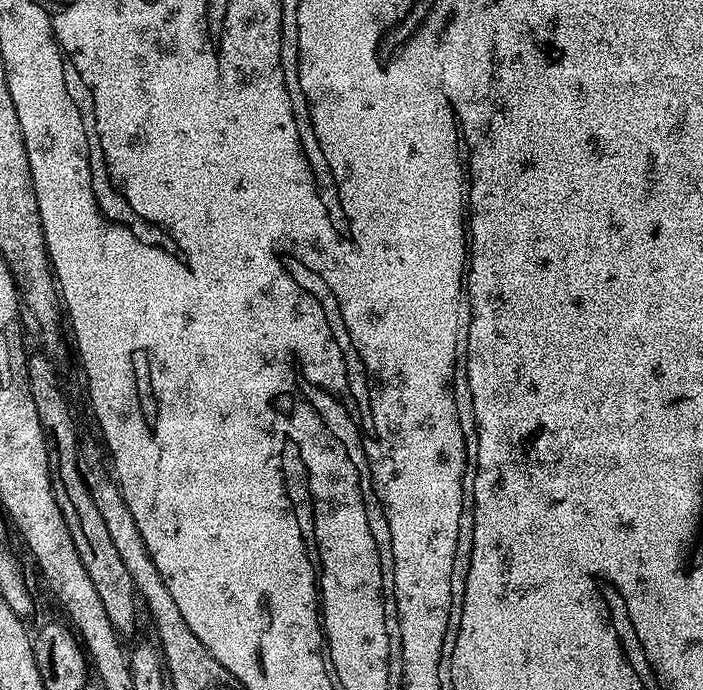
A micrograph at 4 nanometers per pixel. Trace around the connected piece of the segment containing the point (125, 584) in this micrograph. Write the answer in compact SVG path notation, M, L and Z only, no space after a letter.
M35 356L28 357L28 377L30 378L30 394L34 398L34 410L38 410L38 422L44 427L44 441L48 451L48 473L52 479L52 493L58 502L58 510L62 510L62 518L70 530L70 538L74 538L74 550L78 550L78 558L82 558L82 566L86 566L86 574L94 581L98 589L98 598L102 598L102 606L106 609L106 615L115 626L121 637L128 638L128 635L136 628L136 604L138 608L138 597L136 587L122 563L122 557L114 547L109 531L106 530L106 522L102 519L102 513L98 506L94 506L94 498L90 498L90 490L84 485L84 475L80 473L80 461L78 459L78 439L76 440L76 426L72 422L72 412L68 409L68 402L64 398L64 392L60 389L60 380L56 377L56 370L49 357Z

